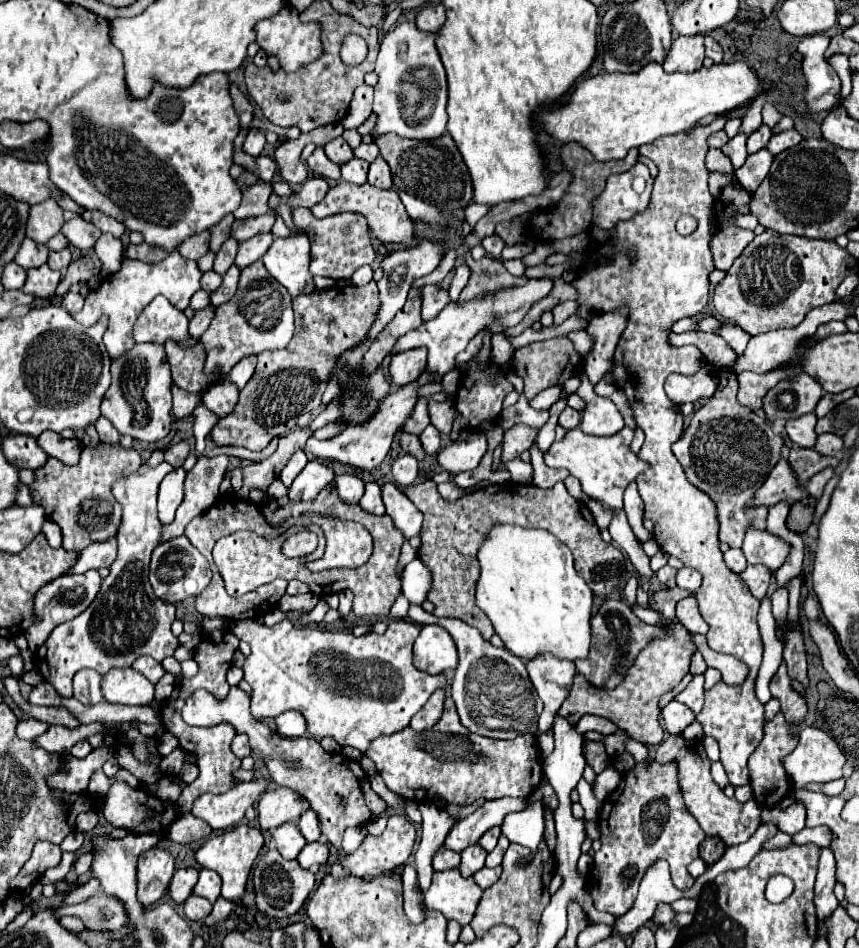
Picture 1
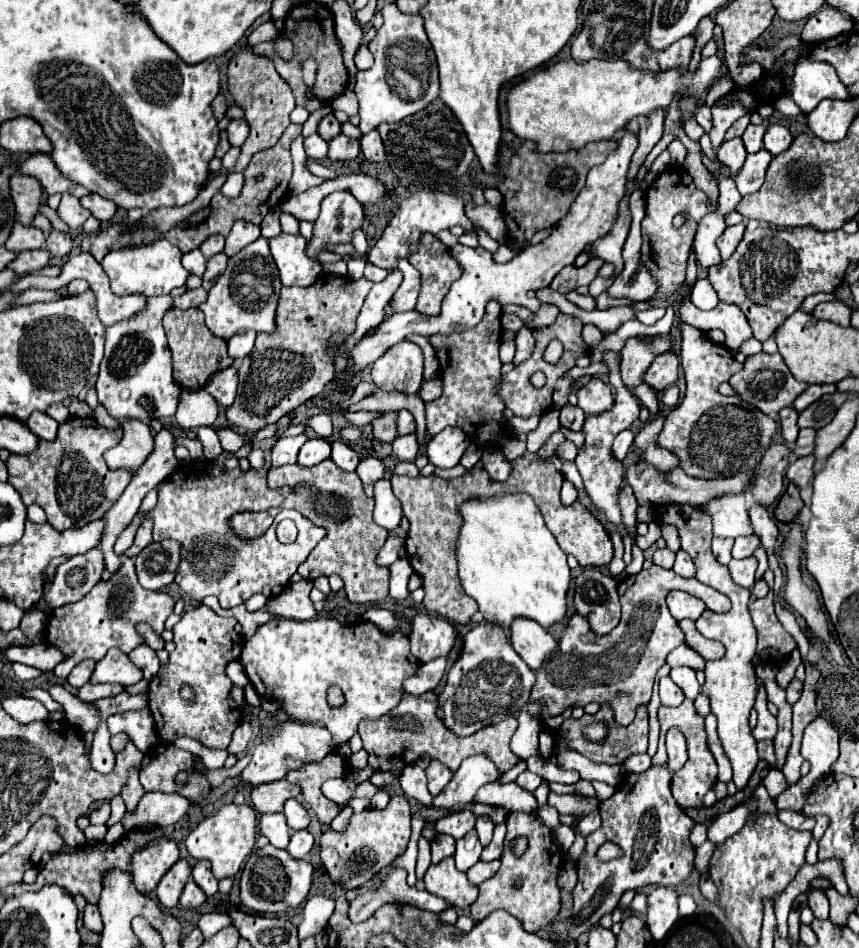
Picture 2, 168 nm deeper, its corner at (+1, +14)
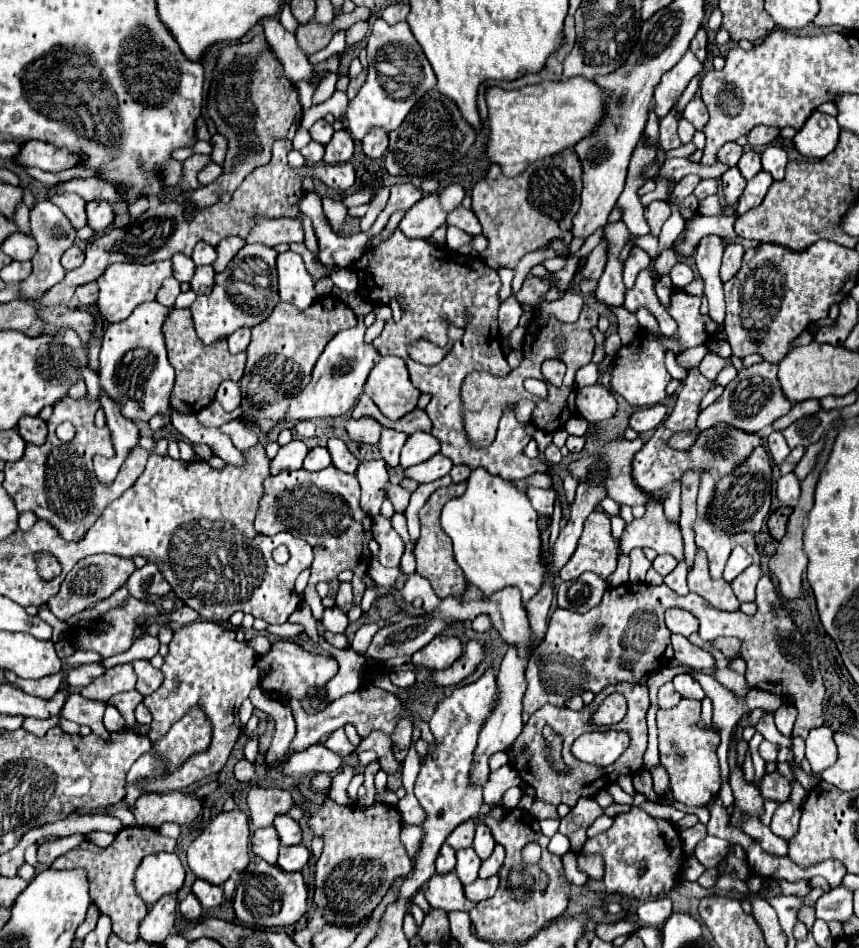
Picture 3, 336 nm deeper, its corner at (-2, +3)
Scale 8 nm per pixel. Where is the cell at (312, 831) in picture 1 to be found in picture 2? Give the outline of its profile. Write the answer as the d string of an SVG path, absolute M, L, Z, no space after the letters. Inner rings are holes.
M296 798L286 800L286 804L284 804L284 816L286 816L286 824L292 830L304 830L310 824L308 810Z

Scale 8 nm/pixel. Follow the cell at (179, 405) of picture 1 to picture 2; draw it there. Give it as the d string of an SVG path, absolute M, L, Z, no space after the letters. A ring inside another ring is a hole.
M200 388L196 392L182 390L180 406L176 410L176 422L184 430L196 430L200 426L212 426L216 416L218 416L218 404L204 388Z

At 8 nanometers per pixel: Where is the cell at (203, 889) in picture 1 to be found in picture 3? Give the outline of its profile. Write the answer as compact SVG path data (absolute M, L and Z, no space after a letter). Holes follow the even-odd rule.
M197 879L193 883L193 893L197 895L197 899L201 901L203 907L217 907L223 901L223 889L219 885L213 885L205 879Z

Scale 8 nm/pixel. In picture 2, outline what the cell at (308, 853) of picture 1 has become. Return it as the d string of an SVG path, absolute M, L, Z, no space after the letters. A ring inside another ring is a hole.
M300 830L290 836L290 844L286 850L290 856L304 858L312 850L312 846L314 846L314 836L308 830Z

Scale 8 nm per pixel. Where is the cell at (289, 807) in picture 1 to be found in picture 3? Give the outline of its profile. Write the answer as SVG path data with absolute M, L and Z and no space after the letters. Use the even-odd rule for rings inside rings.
M253 787L247 795L249 817L253 827L271 827L275 817L293 807L291 791L277 787Z

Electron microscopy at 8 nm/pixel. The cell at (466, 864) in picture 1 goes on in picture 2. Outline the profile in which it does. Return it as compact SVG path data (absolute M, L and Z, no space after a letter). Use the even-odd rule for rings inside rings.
M472 830L464 838L456 840L456 852L454 852L456 868L460 872L466 872L468 868L472 868L480 860L480 852L482 852L482 844L480 844L476 832Z

